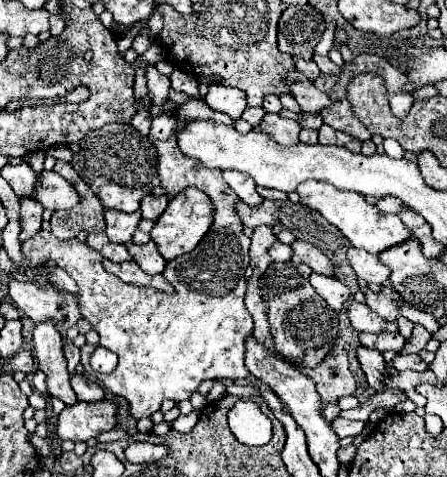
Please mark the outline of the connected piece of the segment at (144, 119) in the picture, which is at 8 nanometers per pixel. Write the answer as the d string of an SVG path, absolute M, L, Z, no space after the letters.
M145 108L145 110L140 110L131 118L131 124L135 126L135 128L139 128L141 132L147 132L149 134L149 124L151 122L151 116L149 116L149 110Z

